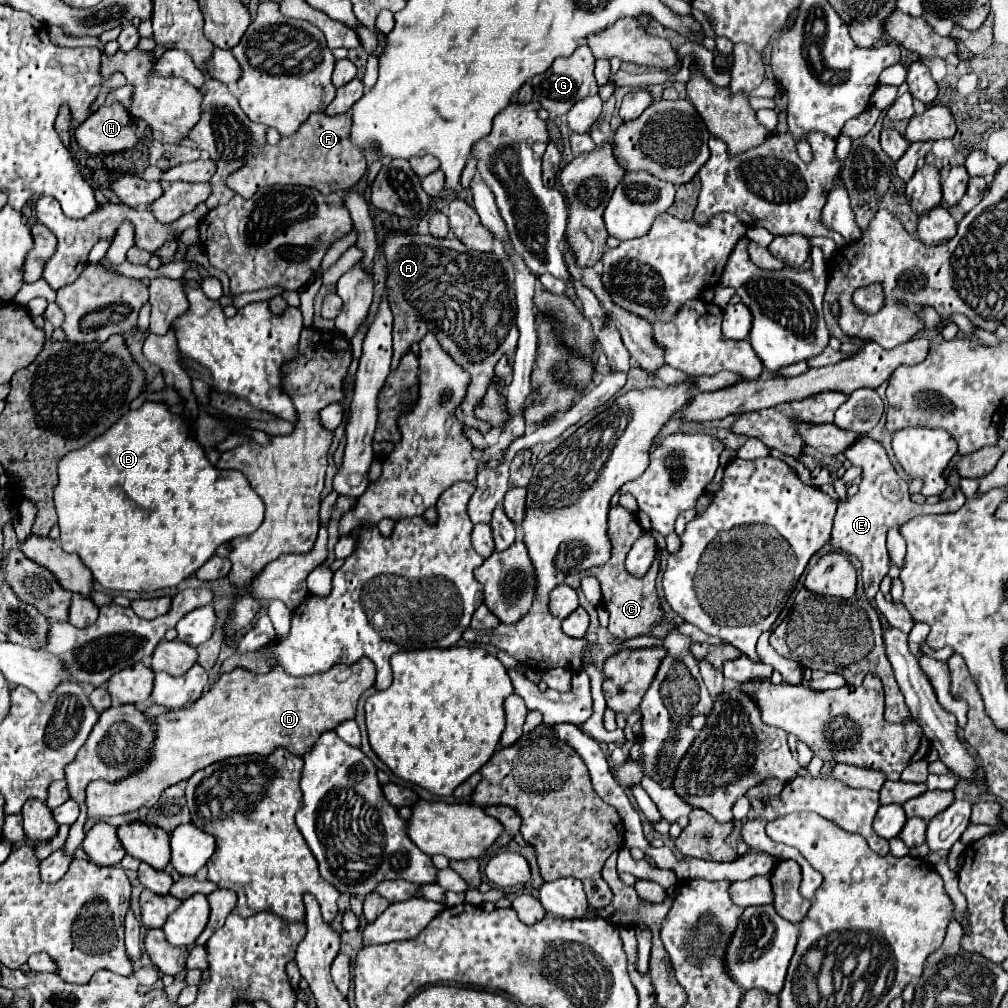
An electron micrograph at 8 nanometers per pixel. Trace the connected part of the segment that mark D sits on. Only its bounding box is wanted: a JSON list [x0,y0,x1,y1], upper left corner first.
[85,656,375,820]

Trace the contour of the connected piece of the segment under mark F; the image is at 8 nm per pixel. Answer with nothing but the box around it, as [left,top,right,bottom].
[225,112,367,198]

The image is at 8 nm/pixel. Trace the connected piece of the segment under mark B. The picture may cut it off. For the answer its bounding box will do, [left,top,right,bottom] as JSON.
[55,400,263,592]

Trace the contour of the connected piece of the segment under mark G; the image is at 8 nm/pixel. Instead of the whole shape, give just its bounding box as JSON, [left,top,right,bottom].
[533,44,599,116]

